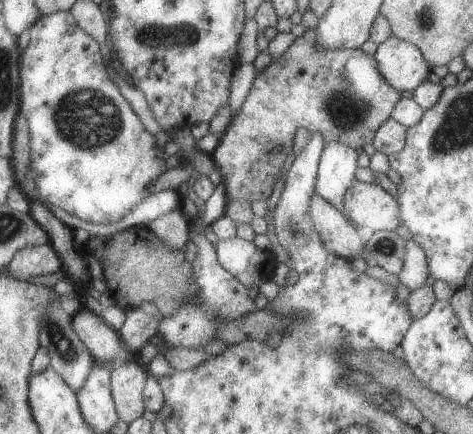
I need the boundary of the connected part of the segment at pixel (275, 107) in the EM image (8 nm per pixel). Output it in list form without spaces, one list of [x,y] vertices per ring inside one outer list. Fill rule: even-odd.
[[[314,28],[305,29],[305,31],[298,37],[295,37],[292,43],[288,46],[285,52],[278,58],[270,62],[262,71],[256,70],[256,78],[250,86],[250,90],[244,98],[244,102],[240,105],[236,116],[232,118],[230,124],[223,130],[219,137],[218,144],[215,146],[211,154],[211,159],[215,163],[216,169],[219,169],[224,176],[224,184],[226,184],[224,196],[227,200],[248,200],[248,202],[255,201],[256,199],[266,200],[272,192],[272,186],[276,182],[276,176],[280,173],[280,168],[288,155],[288,152],[292,148],[292,138],[294,138],[294,132],[296,128],[306,128],[310,132],[318,132],[324,140],[324,146],[328,142],[332,142],[333,139],[340,141],[346,146],[350,146],[354,150],[358,148],[362,149],[364,144],[370,144],[373,142],[372,137],[376,132],[376,129],[390,117],[390,111],[394,108],[396,102],[400,97],[400,91],[394,90],[385,80],[384,77],[378,72],[377,62],[372,55],[368,55],[361,51],[359,48],[356,49],[338,49],[338,50],[324,50],[316,46],[316,34],[314,34]]]

